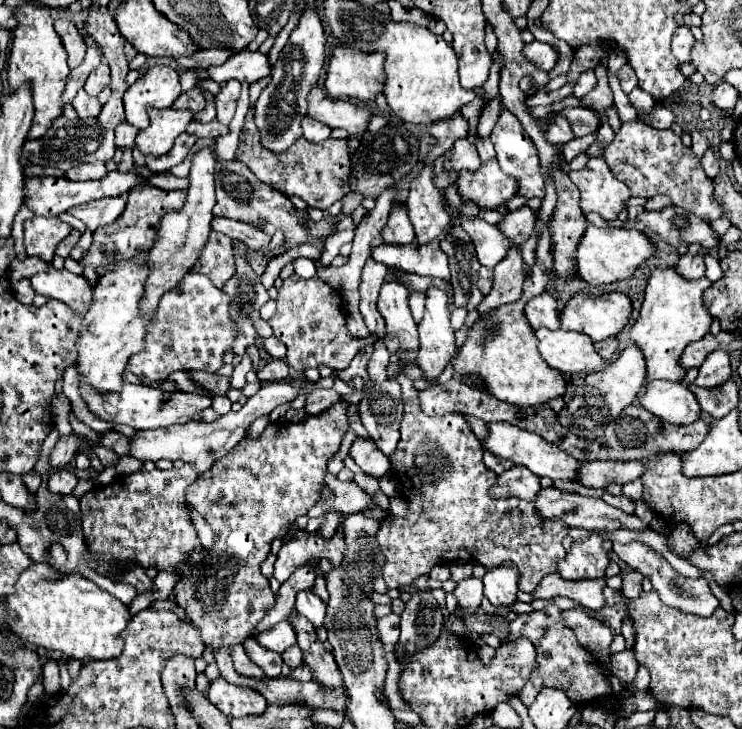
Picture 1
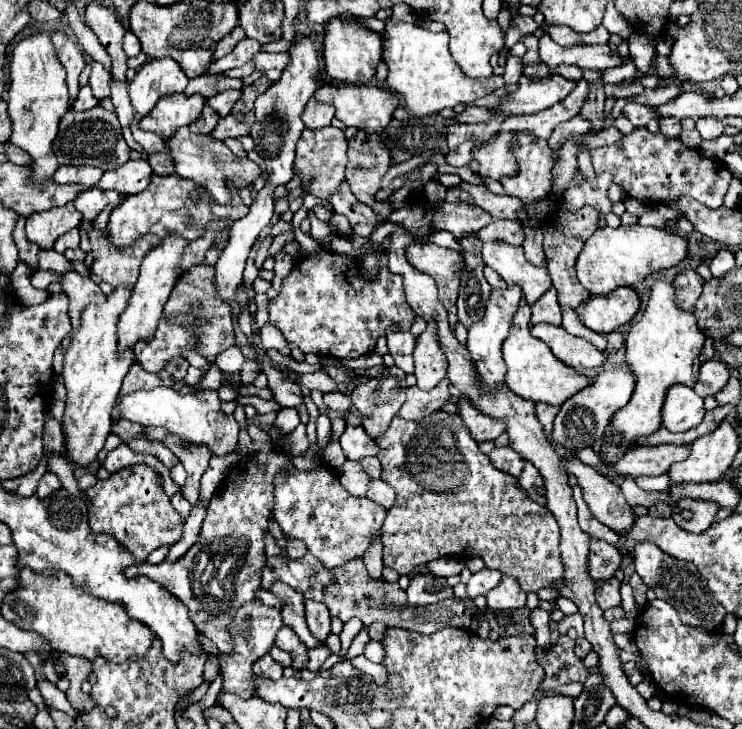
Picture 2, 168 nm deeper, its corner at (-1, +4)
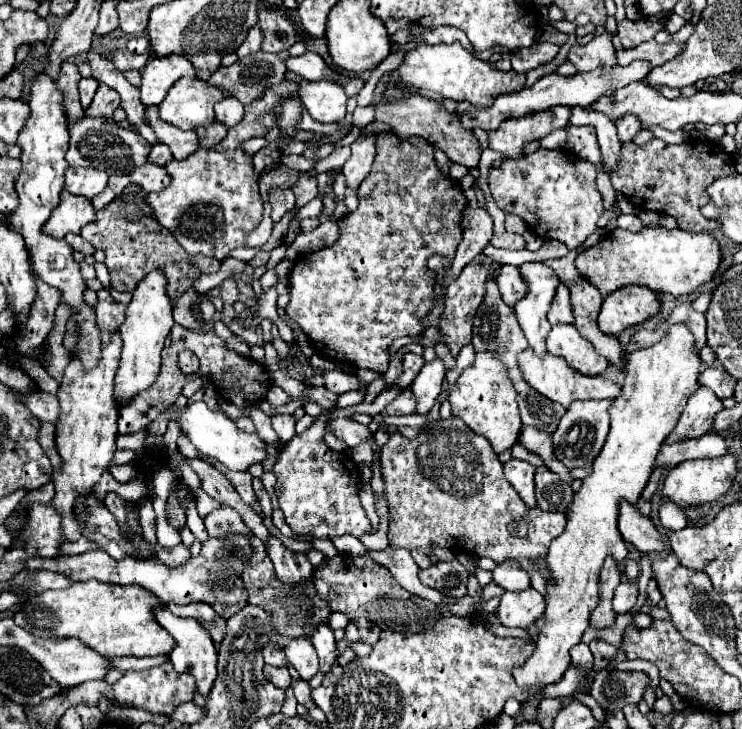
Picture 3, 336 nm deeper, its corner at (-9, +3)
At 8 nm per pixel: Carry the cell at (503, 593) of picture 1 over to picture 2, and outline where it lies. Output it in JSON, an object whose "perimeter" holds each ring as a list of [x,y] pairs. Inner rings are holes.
{"perimeter":[[[503,577],[501,583],[487,593],[487,607],[501,611],[501,609],[519,609],[525,605],[525,593],[517,585],[513,577]]]}

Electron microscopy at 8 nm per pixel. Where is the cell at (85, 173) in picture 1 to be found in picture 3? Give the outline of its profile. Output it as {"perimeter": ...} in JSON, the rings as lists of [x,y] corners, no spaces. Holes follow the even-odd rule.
{"perimeter":[[[67,168],[65,172],[65,188],[77,196],[85,196],[93,200],[99,192],[105,190],[109,176],[101,170],[89,168]]]}

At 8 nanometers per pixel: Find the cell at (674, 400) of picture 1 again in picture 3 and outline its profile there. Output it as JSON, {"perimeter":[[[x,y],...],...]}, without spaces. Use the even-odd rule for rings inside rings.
{"perimeter":[[[699,386],[687,400],[687,406],[679,418],[675,430],[667,436],[667,444],[675,444],[685,438],[699,438],[713,428],[715,414],[723,410],[721,400],[713,394],[713,390]]]}

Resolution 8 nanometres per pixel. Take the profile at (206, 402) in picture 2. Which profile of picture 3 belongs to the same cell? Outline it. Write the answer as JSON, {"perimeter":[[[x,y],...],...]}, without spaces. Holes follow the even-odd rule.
{"perimeter":[[[203,400],[201,402],[189,402],[183,408],[165,408],[169,410],[171,420],[181,422],[181,432],[193,442],[193,446],[215,460],[219,460],[227,470],[249,470],[251,464],[261,464],[267,460],[267,444],[257,434],[247,434],[235,426],[233,420],[229,420],[221,408],[211,410]]]}

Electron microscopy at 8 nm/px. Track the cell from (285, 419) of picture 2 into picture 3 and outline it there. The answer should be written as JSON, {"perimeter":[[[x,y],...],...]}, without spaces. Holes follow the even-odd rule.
{"perimeter":[[[323,410],[313,424],[303,432],[303,434],[295,434],[293,440],[283,448],[283,452],[279,454],[273,472],[277,476],[277,484],[279,488],[279,506],[285,514],[285,522],[291,526],[291,530],[295,534],[311,534],[315,538],[333,538],[333,536],[343,536],[343,534],[365,534],[365,530],[369,530],[369,520],[365,516],[365,510],[361,506],[359,500],[359,470],[357,464],[353,462],[353,458],[347,452],[333,452],[323,436],[325,436],[325,426],[329,422],[329,414],[331,410]]]}

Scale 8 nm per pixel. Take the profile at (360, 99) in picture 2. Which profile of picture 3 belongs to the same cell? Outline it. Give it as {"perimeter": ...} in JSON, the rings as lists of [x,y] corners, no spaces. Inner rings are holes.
{"perimeter":[[[413,94],[407,100],[395,100],[395,102],[381,100],[381,104],[377,106],[377,112],[375,112],[375,120],[391,124],[393,132],[401,140],[407,140],[409,136],[427,138],[435,148],[443,150],[451,162],[463,164],[467,168],[475,168],[479,164],[481,146],[479,146],[477,138],[473,136],[473,130],[463,128],[461,120],[459,120],[459,114],[449,112],[447,108],[439,106],[439,102],[435,102],[431,98],[425,98],[421,94]]]}

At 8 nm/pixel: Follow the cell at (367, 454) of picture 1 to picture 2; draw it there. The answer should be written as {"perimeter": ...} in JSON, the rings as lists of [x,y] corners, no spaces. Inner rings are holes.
{"perimeter":[[[347,425],[347,429],[341,435],[339,443],[341,443],[347,459],[361,461],[363,457],[369,457],[369,455],[377,455],[379,453],[377,443],[365,433],[365,429],[361,429],[361,425],[359,427],[349,427]]]}

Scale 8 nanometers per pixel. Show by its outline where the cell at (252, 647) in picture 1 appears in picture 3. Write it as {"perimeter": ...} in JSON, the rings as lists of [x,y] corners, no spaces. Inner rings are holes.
{"perimeter":[[[263,666],[265,670],[265,678],[269,678],[271,684],[275,684],[277,688],[287,688],[291,684],[291,676],[289,676],[289,670],[285,666],[281,668],[275,668],[275,666]]]}

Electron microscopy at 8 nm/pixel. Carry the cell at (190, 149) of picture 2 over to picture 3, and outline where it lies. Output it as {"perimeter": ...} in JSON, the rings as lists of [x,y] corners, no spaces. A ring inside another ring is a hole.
{"perimeter":[[[147,106],[145,122],[153,128],[159,142],[167,144],[171,148],[171,154],[175,160],[183,160],[183,156],[189,156],[197,150],[197,134],[193,130],[181,130],[173,124],[167,124],[159,118],[157,106]]]}

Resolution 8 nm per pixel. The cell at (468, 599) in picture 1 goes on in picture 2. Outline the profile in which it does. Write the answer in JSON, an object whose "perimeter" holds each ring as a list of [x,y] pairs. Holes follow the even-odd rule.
{"perimeter":[[[481,569],[481,571],[473,573],[471,579],[469,579],[469,583],[467,583],[467,597],[475,599],[479,595],[489,593],[489,589],[493,589],[493,587],[499,585],[501,577],[503,575],[499,571],[491,571],[491,569]]]}

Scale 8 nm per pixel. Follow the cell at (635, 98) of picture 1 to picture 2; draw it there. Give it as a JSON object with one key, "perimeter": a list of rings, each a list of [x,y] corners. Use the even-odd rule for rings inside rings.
{"perimeter":[[[633,33],[627,41],[629,41],[631,59],[633,59],[637,71],[639,71],[641,75],[647,75],[647,71],[651,69],[653,53],[655,53],[655,43],[649,41],[647,37],[641,37],[641,33]]]}

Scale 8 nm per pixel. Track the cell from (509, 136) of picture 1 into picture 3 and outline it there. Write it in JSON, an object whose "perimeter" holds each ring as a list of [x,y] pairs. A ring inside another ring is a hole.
{"perimeter":[[[539,148],[517,162],[503,162],[501,168],[491,168],[487,184],[503,212],[523,218],[543,240],[559,240],[569,250],[575,250],[597,230],[597,220],[603,214],[595,176],[597,168],[591,162],[577,160],[565,150]]]}

